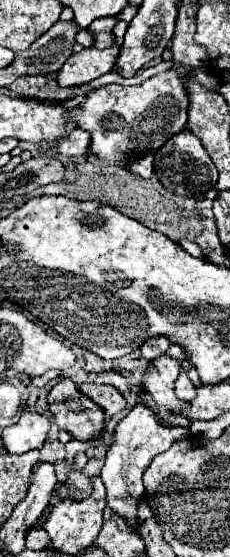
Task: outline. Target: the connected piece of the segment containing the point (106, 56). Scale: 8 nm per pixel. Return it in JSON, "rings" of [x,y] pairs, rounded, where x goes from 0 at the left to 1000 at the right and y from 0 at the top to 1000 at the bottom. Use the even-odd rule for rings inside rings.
{"rings":[[[478,83],[461,90],[365,86],[357,93],[313,97],[278,111],[278,118],[252,126],[252,136],[243,136],[252,154],[270,158],[348,154],[478,129],[504,115],[513,93],[522,93],[522,83]]]}

